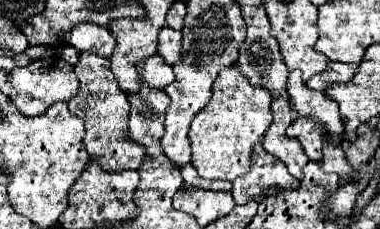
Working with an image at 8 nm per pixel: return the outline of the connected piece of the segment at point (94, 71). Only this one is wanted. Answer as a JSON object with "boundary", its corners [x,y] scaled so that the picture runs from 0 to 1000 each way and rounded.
{"boundary":[[[216,227],[205,236],[205,279],[195,288],[195,314],[211,349],[211,384],[205,410],[179,445],[179,472],[226,541],[221,629],[232,638],[232,672],[263,699],[263,725],[279,751],[358,742],[379,699],[379,638],[337,603],[332,524],[342,498],[342,454],[332,445],[332,410],[321,402],[289,306],[289,262],[242,227]]]}

